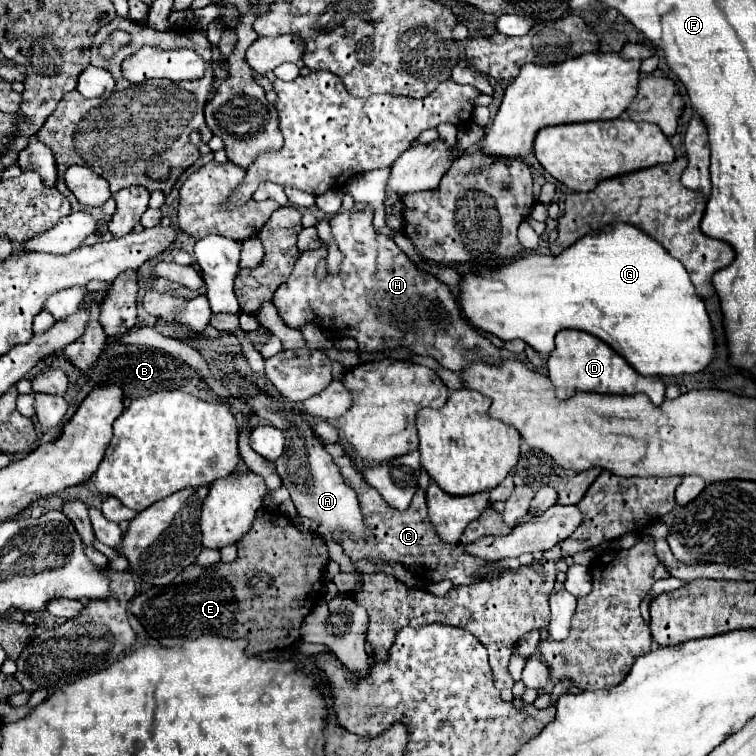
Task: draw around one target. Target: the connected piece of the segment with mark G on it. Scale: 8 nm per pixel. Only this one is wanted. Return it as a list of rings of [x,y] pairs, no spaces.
[[[622,222],[586,234],[560,256],[530,254],[526,258],[516,258],[498,270],[468,273],[460,282],[460,296],[462,314],[472,326],[492,332],[500,340],[520,338],[540,354],[550,354],[554,350],[554,336],[558,330],[574,328],[604,340],[642,376],[698,374],[716,356],[710,316],[682,262],[672,258],[642,230]]]

